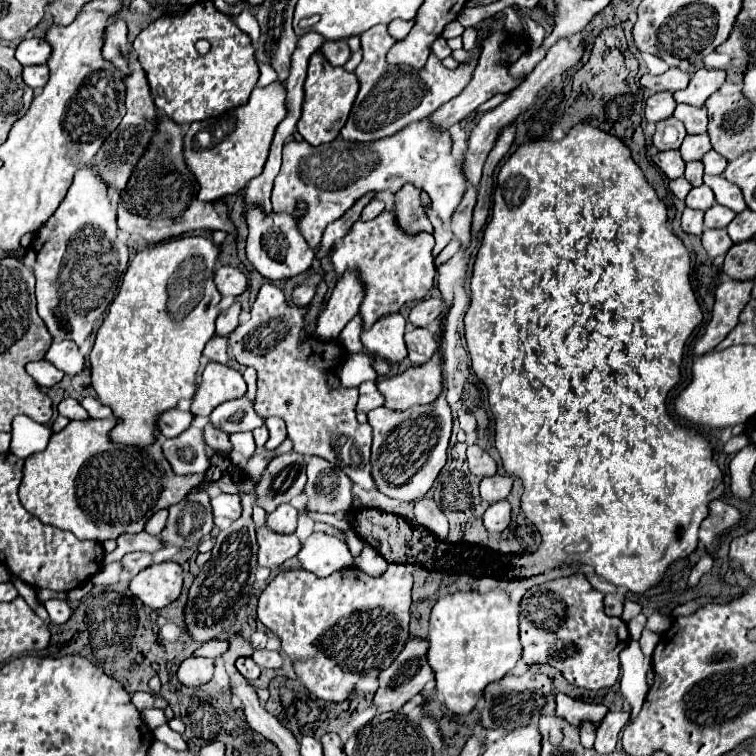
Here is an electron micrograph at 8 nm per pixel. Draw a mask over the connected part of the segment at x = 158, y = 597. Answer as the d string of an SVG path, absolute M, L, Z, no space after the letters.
M176 562L152 564L140 570L130 582L132 596L140 598L146 606L154 610L174 602L180 590L182 590L182 568Z

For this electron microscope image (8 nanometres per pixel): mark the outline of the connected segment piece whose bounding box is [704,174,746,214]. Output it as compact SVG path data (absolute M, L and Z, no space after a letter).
M704 176L704 184L712 188L714 196L716 196L716 202L734 210L736 214L740 214L744 208L746 208L746 202L742 198L742 192L736 184L728 182L724 176Z

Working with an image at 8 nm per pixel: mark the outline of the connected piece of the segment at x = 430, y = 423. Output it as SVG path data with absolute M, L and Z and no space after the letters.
M446 378L436 402L426 406L412 406L404 412L376 408L368 414L368 424L374 428L372 476L378 490L390 498L400 500L422 498L446 464L446 450L452 430L452 414L446 402Z

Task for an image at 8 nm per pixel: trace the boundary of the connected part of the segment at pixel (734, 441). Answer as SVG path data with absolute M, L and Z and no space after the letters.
M744 434L740 436L732 436L726 444L724 444L724 454L736 454L738 450L742 450L748 444L748 438Z

